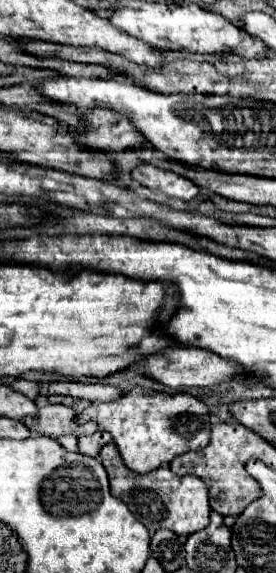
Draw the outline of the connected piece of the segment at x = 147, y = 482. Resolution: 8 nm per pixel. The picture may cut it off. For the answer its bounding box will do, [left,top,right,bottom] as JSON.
[99,442,211,536]

